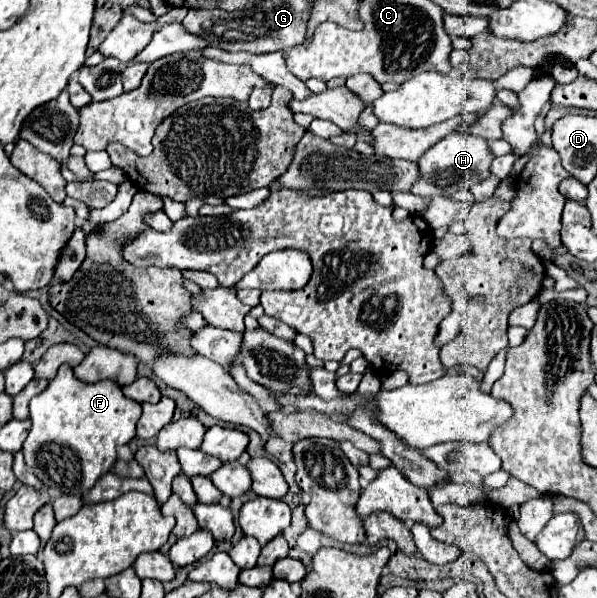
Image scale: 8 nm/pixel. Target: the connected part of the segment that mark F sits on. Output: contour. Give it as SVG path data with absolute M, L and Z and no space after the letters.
M61 365L55 379L49 381L47 389L29 401L33 427L29 437L23 443L23 455L27 469L37 475L49 489L67 493L67 495L83 495L87 493L99 477L111 471L117 461L117 447L129 443L135 437L135 425L141 417L141 405L121 393L121 387L113 381L97 381L83 383L73 375L69 365Z

